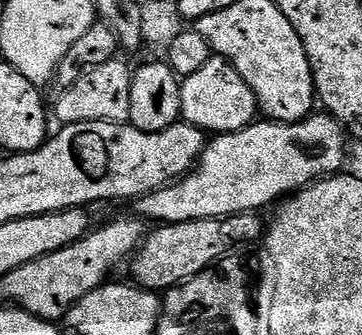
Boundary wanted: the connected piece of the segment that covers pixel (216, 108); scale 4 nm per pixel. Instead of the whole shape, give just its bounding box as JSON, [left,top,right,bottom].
[180,55,258,134]

